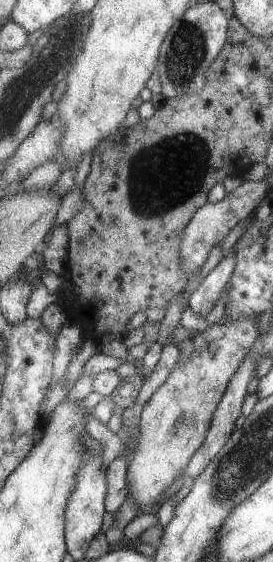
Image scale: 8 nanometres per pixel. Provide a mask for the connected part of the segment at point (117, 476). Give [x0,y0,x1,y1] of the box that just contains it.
[106,456,130,515]

